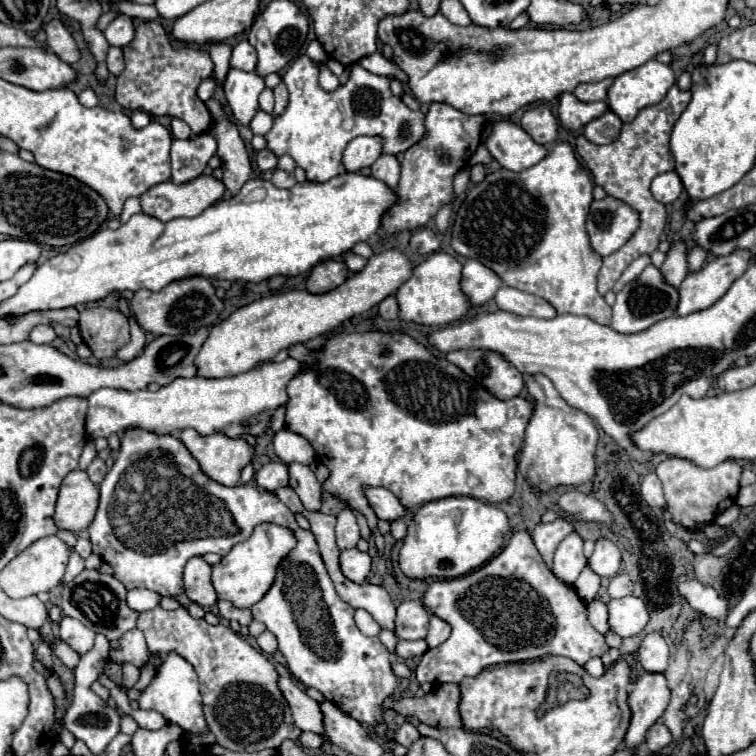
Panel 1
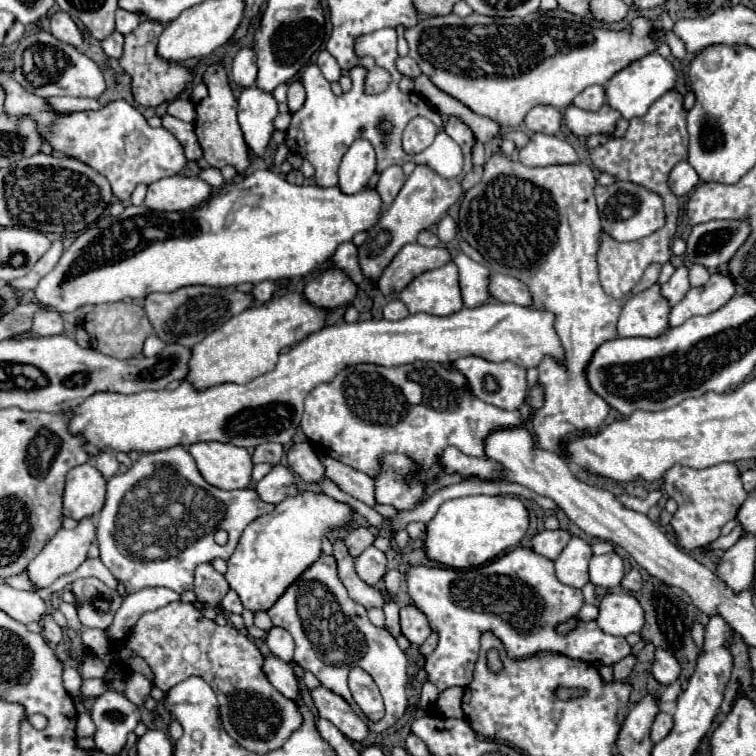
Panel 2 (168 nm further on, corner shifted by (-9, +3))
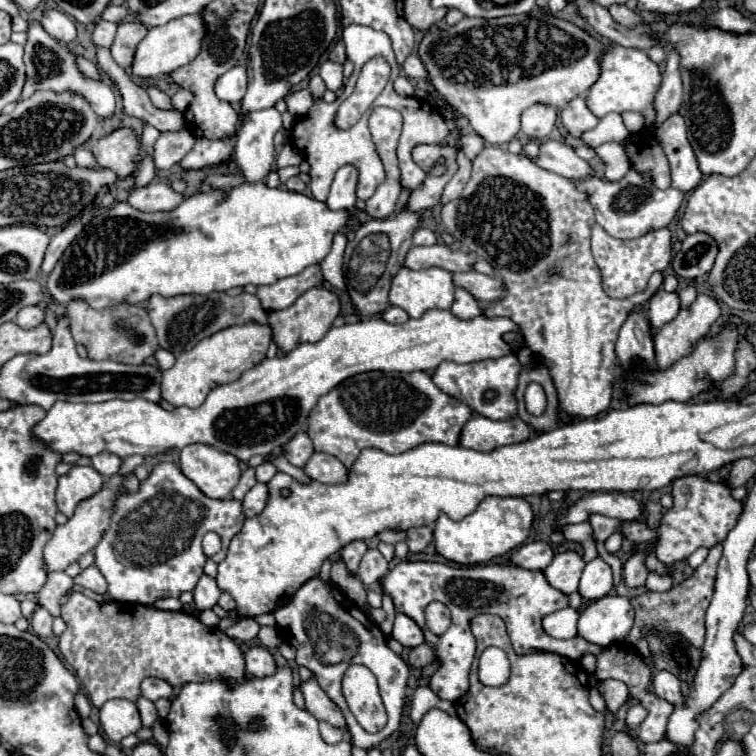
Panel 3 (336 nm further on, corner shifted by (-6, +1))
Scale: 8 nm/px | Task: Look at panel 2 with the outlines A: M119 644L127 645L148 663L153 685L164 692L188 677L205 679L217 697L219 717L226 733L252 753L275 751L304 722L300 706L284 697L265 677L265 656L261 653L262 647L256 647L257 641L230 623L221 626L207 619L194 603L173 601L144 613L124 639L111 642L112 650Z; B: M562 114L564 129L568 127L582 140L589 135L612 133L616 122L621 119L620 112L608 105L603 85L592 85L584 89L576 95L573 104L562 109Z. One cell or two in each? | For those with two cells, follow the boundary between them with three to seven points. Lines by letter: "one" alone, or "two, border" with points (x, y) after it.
A: one
B: two, border (605, 100), (594, 111), (589, 111), (586, 108), (572, 104)

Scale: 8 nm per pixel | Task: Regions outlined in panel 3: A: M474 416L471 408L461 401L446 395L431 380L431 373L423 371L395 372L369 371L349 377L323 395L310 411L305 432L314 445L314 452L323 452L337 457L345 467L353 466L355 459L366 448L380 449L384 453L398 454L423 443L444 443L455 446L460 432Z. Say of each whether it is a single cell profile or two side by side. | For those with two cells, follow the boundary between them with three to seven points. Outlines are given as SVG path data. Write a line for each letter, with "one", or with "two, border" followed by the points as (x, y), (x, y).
A: one

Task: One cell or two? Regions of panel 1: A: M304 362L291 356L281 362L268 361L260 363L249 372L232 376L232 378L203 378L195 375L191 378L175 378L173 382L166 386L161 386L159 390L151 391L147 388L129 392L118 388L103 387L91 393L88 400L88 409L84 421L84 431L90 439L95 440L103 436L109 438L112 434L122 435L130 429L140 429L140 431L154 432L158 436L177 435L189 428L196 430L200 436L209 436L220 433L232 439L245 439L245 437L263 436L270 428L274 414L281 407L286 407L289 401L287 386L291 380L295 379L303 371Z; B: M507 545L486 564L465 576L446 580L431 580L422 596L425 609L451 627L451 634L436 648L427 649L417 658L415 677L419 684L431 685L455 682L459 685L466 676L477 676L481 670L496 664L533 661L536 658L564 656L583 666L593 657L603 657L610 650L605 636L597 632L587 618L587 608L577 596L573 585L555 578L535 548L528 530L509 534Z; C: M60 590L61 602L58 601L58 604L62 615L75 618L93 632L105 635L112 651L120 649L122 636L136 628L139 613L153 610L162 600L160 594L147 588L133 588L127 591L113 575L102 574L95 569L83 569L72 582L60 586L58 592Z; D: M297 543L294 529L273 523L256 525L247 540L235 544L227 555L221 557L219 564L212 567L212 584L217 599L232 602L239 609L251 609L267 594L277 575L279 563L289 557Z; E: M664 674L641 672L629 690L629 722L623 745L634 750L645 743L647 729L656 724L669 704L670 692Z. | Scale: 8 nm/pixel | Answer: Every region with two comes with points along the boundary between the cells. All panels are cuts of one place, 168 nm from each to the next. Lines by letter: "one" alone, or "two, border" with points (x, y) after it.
A: one
B: one
C: two, border (127, 591), (125, 597), (126, 605), (138, 613)
D: one
E: one

